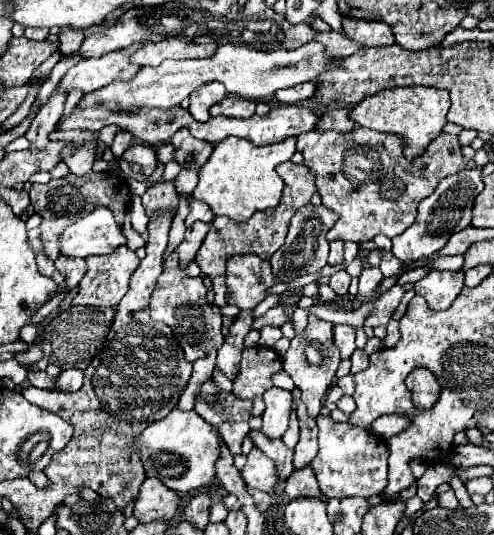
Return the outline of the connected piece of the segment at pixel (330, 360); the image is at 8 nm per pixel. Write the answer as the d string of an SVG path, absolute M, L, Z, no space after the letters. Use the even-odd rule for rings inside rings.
M310 314L308 326L304 328L304 332L300 332L292 338L292 344L282 358L284 360L284 372L294 380L296 388L300 388L302 402L306 404L308 416L312 416L312 418L316 418L320 414L320 408L324 404L324 396L326 396L328 388L332 386L338 364L342 360L340 354L336 352L334 340L332 340L332 328L334 328L334 324Z

